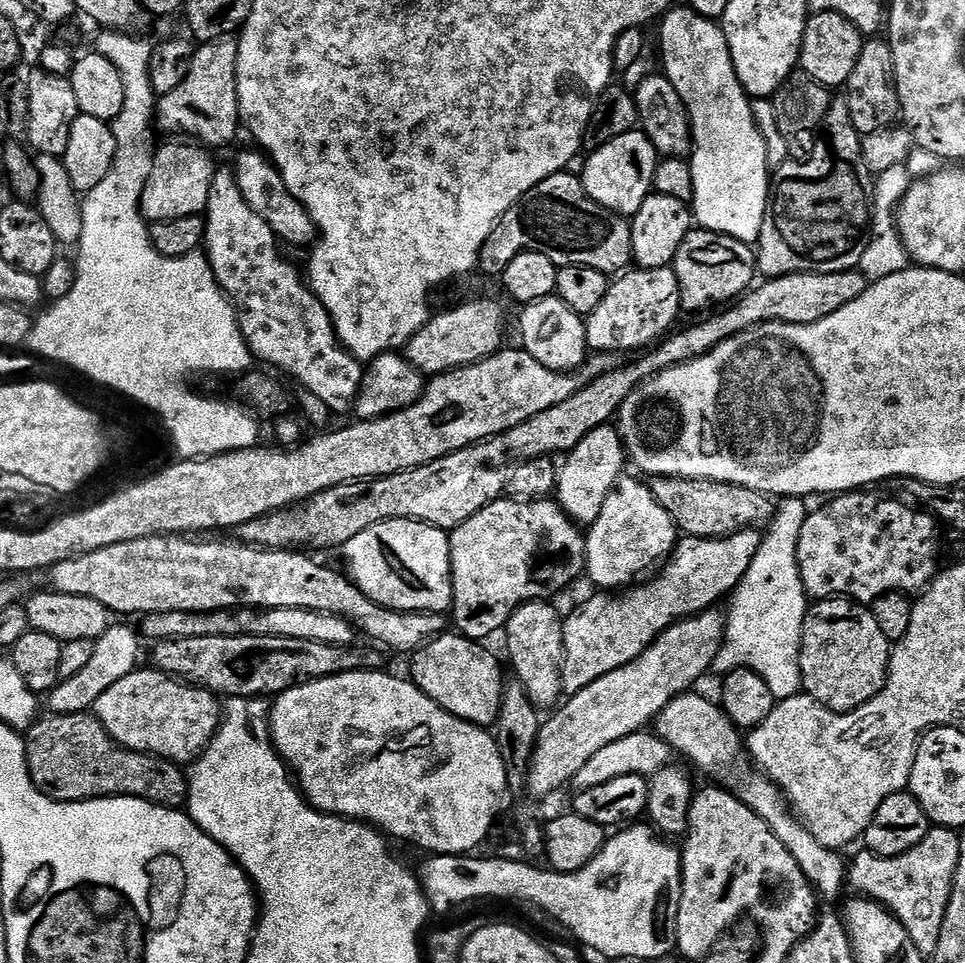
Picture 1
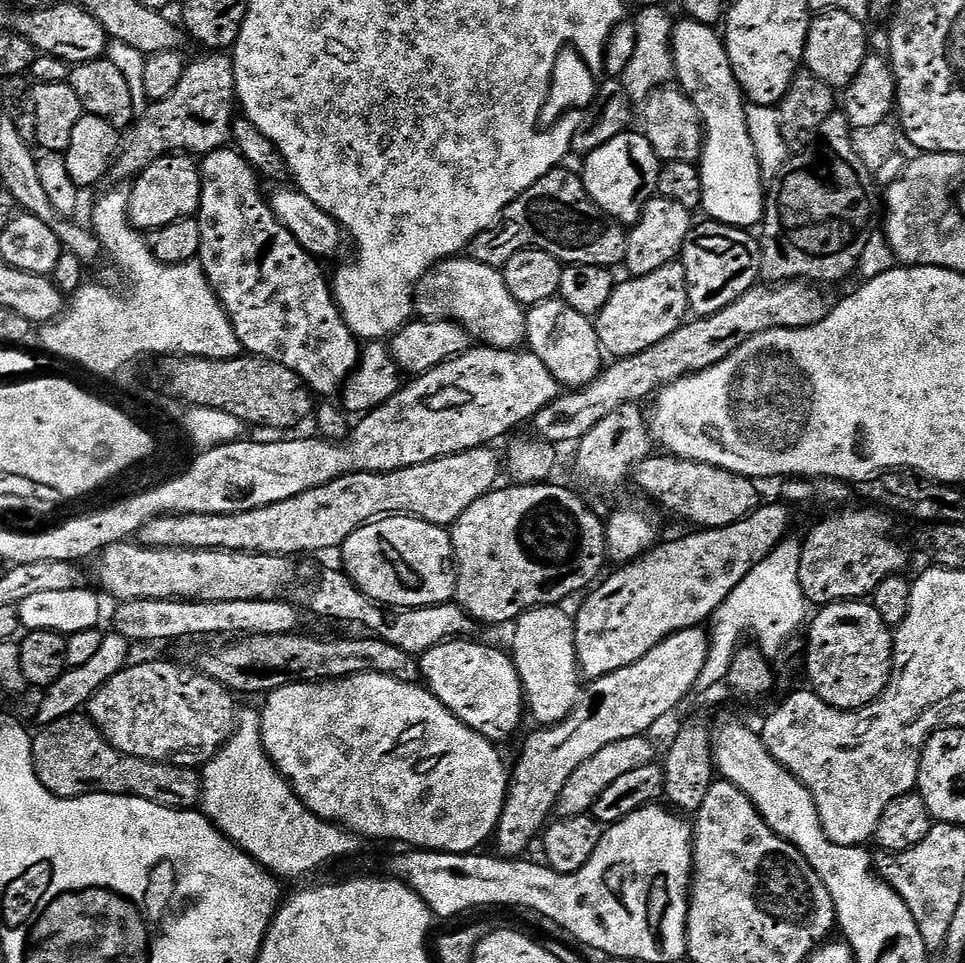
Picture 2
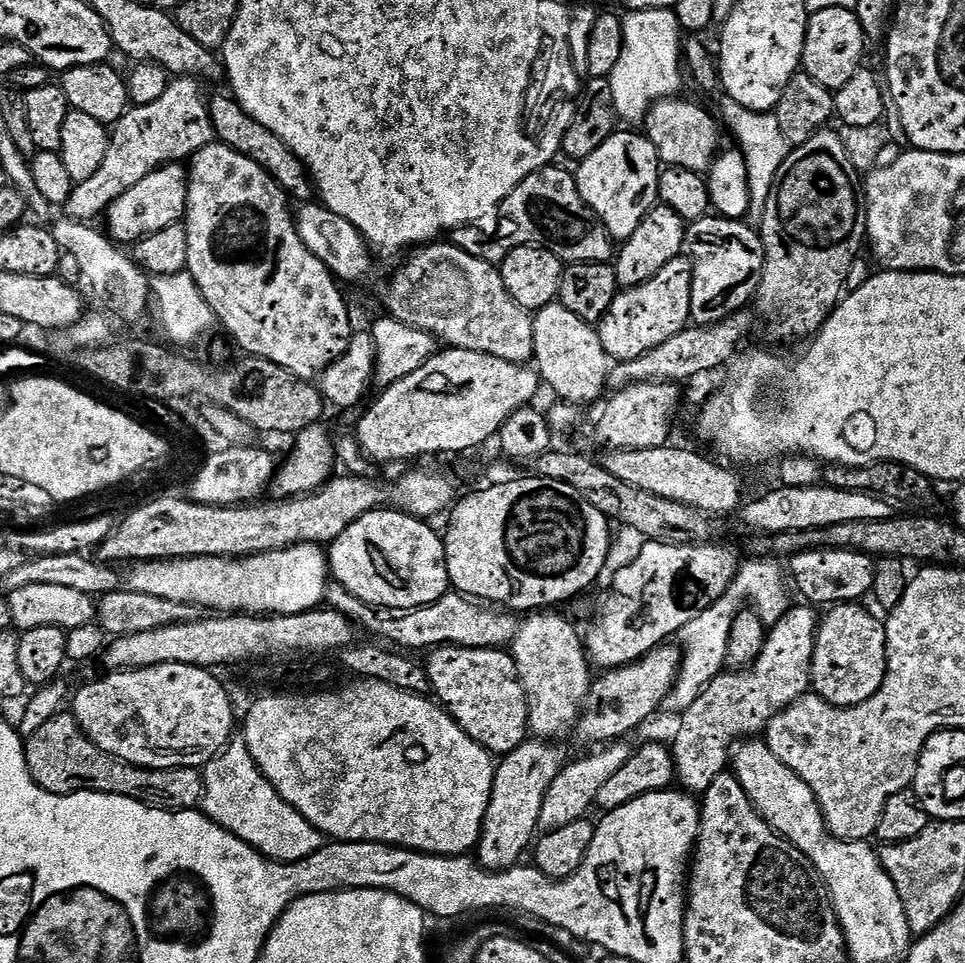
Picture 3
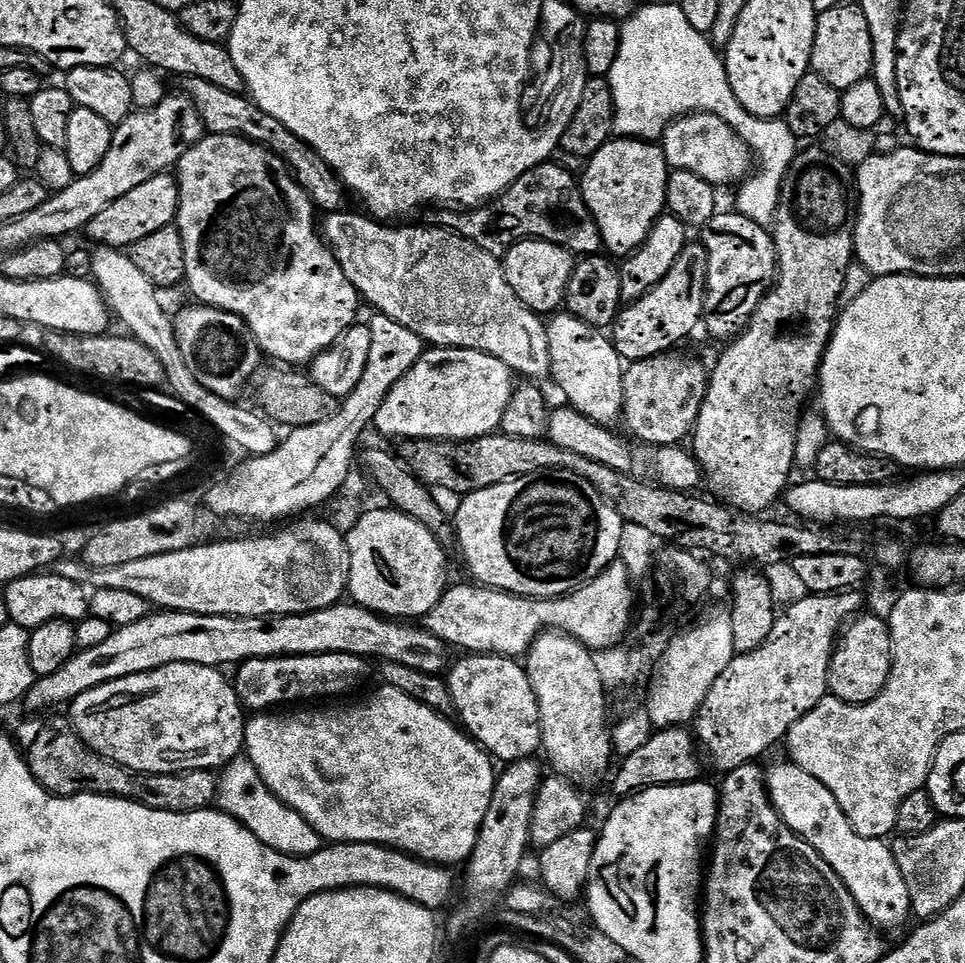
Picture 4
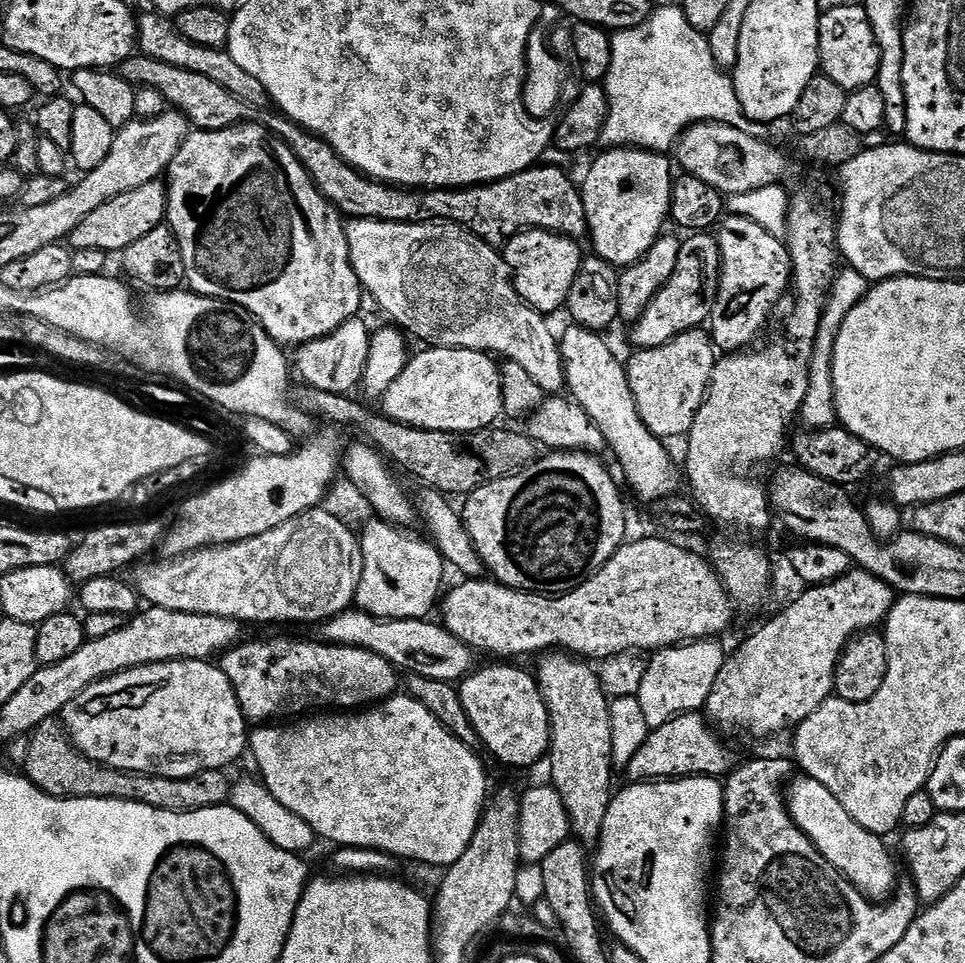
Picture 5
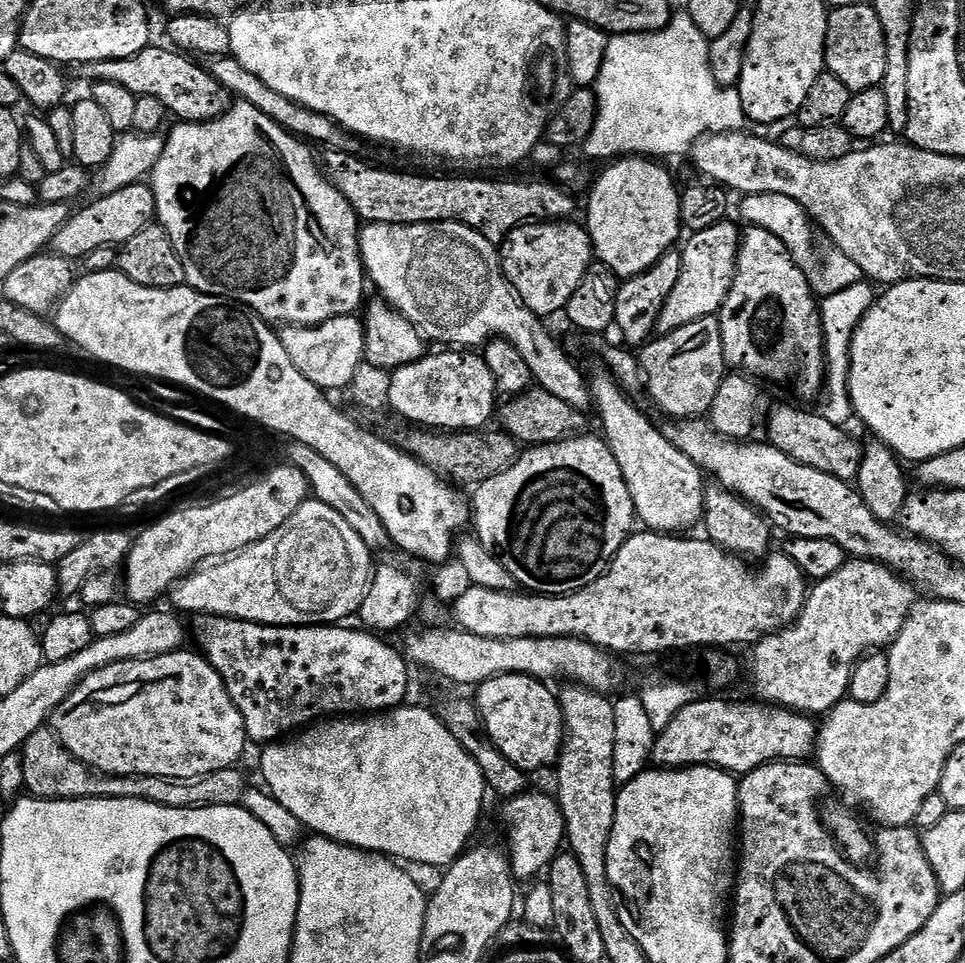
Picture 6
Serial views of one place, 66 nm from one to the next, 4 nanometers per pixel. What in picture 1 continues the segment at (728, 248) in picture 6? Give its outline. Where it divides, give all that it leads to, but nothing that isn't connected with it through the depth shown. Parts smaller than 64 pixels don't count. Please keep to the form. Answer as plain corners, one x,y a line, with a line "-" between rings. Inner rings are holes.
675,267
636,268
625,271
609,283
606,298
602,298
598,310
586,317
588,347
596,354
621,354
620,352
628,352
631,348
643,349
657,338
663,337
669,331
667,328
679,316
682,316
682,309

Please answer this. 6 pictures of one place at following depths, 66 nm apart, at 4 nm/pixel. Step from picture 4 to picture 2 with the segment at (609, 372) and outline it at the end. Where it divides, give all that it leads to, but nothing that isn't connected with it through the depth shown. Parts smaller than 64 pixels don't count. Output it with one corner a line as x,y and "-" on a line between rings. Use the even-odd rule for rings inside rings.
557,298
529,307
528,339
530,351
554,374
565,389
585,388
594,382
606,364
606,353
600,347
596,325
591,319

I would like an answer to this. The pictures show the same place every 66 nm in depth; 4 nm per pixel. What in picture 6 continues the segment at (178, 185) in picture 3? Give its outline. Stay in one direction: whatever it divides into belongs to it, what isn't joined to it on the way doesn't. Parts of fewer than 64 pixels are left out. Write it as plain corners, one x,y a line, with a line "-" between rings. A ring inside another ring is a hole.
147,183
131,184
114,194
96,196
93,201
93,204
88,204
77,212
75,209
67,222
53,234
50,248
55,255
76,262
99,248
115,249
153,223
156,203

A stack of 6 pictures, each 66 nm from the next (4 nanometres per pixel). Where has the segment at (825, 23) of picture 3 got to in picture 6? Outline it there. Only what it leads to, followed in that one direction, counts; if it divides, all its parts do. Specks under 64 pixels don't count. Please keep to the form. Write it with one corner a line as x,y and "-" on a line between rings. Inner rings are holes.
871,3
842,6
828,12
824,39
824,67
827,75
838,78
851,93
880,88
886,74
886,38
878,14

